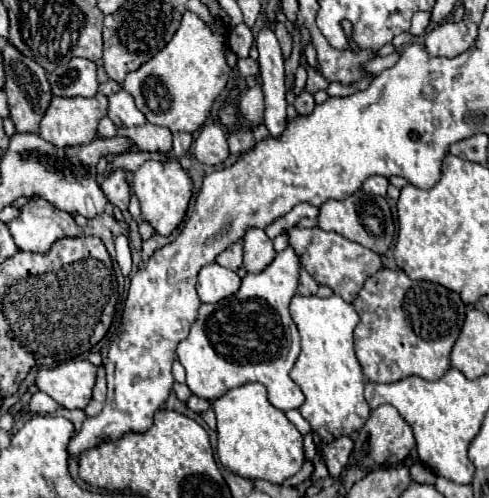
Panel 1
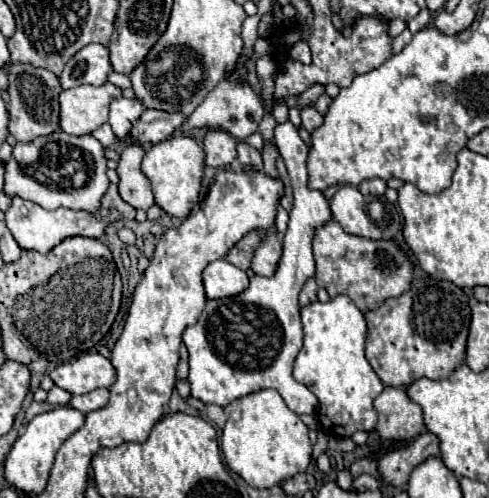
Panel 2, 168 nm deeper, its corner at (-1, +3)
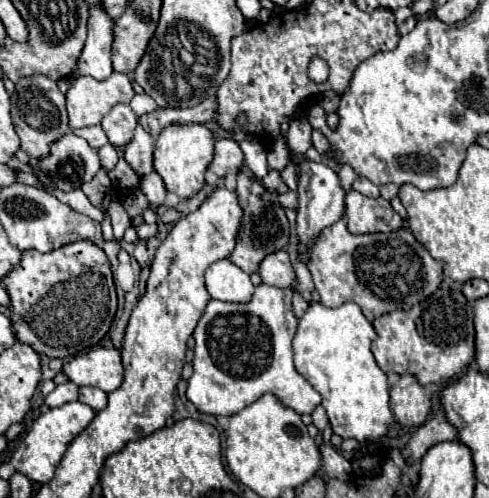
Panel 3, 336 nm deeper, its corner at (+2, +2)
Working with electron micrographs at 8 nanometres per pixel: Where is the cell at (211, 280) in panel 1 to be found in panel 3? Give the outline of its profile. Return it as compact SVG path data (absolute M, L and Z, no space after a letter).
M229 259L215 261L205 273L205 281L209 295L227 303L249 303L255 289L249 275Z

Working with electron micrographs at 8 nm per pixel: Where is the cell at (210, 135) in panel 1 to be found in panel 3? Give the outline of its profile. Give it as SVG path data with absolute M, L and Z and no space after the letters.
M231 137L217 139L215 141L215 157L213 157L213 163L209 165L209 169L217 177L223 179L229 169L235 169L235 173L237 173L243 167L243 161L245 161L243 151L235 139L231 139Z

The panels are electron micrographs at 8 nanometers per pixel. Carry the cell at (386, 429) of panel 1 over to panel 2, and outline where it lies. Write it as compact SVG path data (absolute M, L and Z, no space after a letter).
M386 386L384 392L374 400L374 410L378 412L374 432L384 440L410 442L426 430L422 408L408 400L404 388Z

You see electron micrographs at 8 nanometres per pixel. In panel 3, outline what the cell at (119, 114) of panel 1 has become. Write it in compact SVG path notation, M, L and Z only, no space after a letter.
M115 105L111 113L107 113L101 121L103 131L109 137L109 143L113 147L125 147L135 133L137 115L131 111L129 105Z

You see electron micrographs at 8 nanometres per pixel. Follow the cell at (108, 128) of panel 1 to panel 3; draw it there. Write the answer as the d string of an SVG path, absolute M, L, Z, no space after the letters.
M95 125L95 127L83 127L83 129L73 129L73 133L79 135L79 137L83 137L93 149L99 149L99 147L107 145L105 131L99 125Z

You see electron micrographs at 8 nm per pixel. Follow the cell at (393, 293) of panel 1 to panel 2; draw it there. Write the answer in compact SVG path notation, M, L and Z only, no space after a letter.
M414 278L410 290L364 312L364 318L368 324L366 360L386 386L408 386L416 378L444 380L464 362L470 306L466 292L452 282Z

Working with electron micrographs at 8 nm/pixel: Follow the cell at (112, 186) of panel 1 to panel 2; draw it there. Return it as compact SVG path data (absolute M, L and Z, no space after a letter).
M128 144L118 160L118 192L124 202L134 208L148 210L154 204L154 196L148 184L148 178L140 170L144 148L138 144Z

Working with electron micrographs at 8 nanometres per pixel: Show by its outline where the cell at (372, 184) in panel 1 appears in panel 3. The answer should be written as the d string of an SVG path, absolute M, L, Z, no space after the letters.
M357 177L355 183L353 183L353 189L359 191L359 193L363 193L363 195L367 195L367 197L379 197L379 187L373 185L373 183L371 183L369 179L365 179L365 177Z

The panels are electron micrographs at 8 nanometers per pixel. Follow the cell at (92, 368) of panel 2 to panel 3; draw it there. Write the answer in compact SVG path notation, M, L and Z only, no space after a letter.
M97 347L89 353L77 355L69 363L65 363L63 371L79 387L91 385L103 389L105 393L119 389L125 377L121 353L115 347Z

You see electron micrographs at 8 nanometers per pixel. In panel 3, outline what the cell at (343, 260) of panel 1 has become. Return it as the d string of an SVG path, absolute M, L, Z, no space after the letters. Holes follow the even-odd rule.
M345 217L325 227L315 237L315 243L309 247L307 269L311 271L315 289L319 291L325 307L339 307L347 301L353 301L361 307L369 321L397 309L411 309L433 295L443 281L443 261L433 259L429 251L415 239L409 227L403 227L395 233L353 235L347 229ZM369 259L373 259L373 275L367 273Z

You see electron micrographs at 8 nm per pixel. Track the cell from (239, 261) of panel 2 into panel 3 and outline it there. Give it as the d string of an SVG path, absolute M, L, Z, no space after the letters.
M243 167L237 177L237 199L243 209L243 217L241 217L241 227L239 227L239 233L235 239L237 243L235 243L235 249L229 255L229 259L249 275L259 269L259 263L267 255L281 251L289 243L289 221L285 217L283 207L279 203L261 199L263 193L265 193L265 189L259 183L255 183L251 179L251 171L247 167Z

